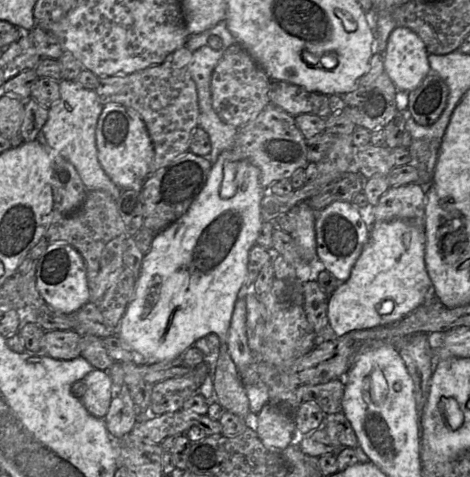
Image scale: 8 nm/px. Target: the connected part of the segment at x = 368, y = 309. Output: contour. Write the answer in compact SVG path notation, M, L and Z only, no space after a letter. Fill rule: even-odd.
M407 221L372 222L369 238L354 263L349 278L340 282L329 296L327 316L329 327L334 334L342 336L354 330L390 326L424 305L430 299L432 292L432 282L425 264L425 246L426 235L424 229L413 226Z

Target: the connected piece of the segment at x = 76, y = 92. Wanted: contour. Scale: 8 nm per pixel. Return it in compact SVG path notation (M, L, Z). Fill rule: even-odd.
M60 80L60 98L48 109L48 119L36 140L45 145L53 154L68 160L77 170L87 191L102 190L115 200L122 189L114 184L101 167L96 147L96 128L104 108L94 90L83 88L74 80Z

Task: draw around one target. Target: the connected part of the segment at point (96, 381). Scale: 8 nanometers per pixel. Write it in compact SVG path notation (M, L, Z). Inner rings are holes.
M95 368L83 380L86 384L86 391L79 400L91 415L104 419L115 396L111 377L107 371Z

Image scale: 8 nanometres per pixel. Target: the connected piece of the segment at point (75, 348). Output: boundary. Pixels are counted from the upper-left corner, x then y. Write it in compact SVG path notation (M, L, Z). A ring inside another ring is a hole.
M74 330L46 331L41 340L42 352L57 360L72 360L81 356L81 336Z

